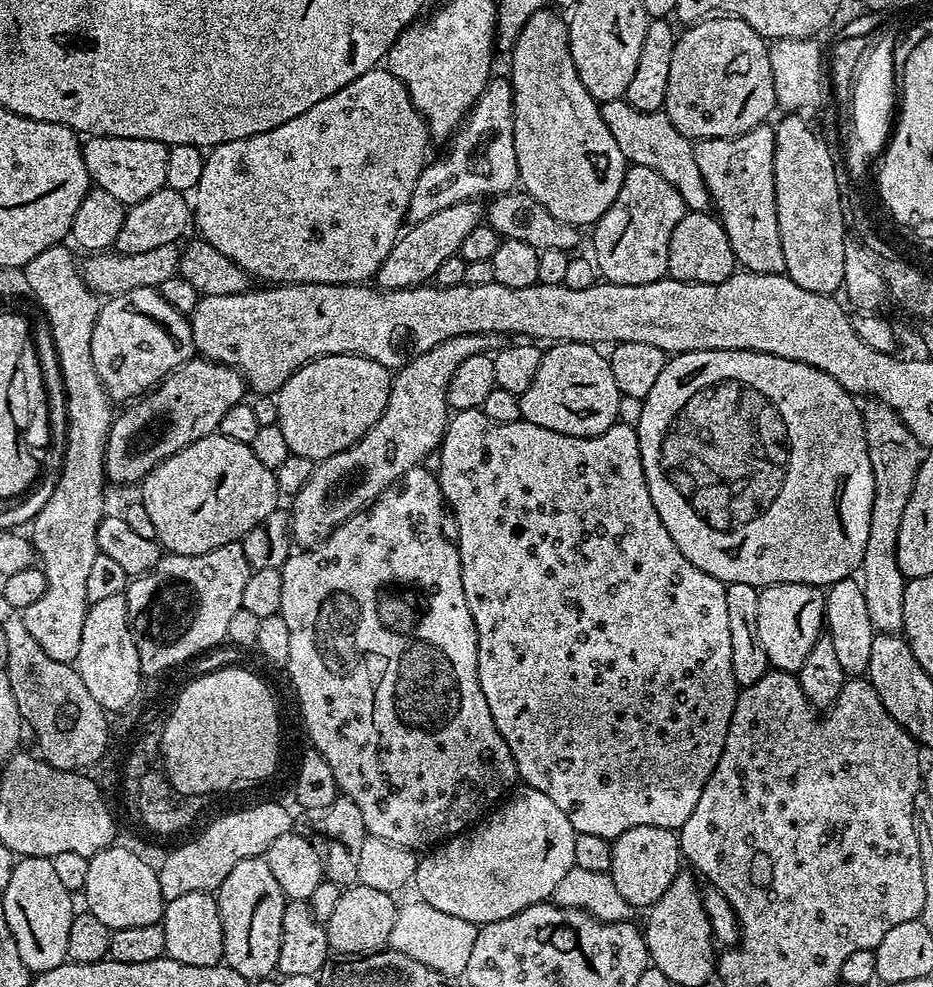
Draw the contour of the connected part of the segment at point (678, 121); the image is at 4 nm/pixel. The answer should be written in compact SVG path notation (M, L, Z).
M713 14L687 25L683 31L676 38L674 59L670 62L670 82L666 82L666 98L662 109L683 136L693 142L710 138L731 140L765 123L769 119L768 115L777 111L768 44L749 24L737 16Z

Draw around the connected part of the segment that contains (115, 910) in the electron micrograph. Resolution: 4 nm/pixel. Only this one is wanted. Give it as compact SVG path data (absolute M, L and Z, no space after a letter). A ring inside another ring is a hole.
M113 846L104 848L98 854L88 857L86 866L86 886L82 890L82 897L86 903L87 911L94 914L94 918L106 922L110 929L125 928L126 926L150 926L161 923L164 919L165 900L162 898L162 886L158 886L157 869L152 868L136 852L128 848Z

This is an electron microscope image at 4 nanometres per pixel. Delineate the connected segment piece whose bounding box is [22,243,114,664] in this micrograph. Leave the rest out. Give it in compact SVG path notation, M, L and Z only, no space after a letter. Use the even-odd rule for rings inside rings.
M63 243L55 244L52 248L42 250L38 258L24 265L26 282L30 282L31 299L40 303L43 319L48 321L54 346L58 350L58 362L64 379L66 390L66 414L68 415L68 441L64 443L62 455L64 461L60 464L60 477L56 484L51 485L52 493L46 506L38 510L38 514L30 521L30 539L35 555L38 557L39 567L46 574L46 591L34 606L26 606L22 609L26 630L30 630L34 642L63 664L72 664L78 654L78 645L82 642L82 622L86 622L88 613L88 599L86 598L86 581L90 569L94 566L94 558L98 555L96 546L96 531L100 521L106 515L104 509L104 484L106 485L106 473L104 471L104 455L106 454L106 442L112 429L114 419L113 401L108 399L106 390L94 370L94 358L90 358L90 334L94 334L94 322L100 313L101 301L95 292L86 286L82 275L81 265L76 264L77 253L71 247Z

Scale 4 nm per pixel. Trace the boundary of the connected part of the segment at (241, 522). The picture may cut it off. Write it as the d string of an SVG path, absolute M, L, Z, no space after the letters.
M219 434L202 438L163 460L153 472L144 477L139 488L138 500L146 506L154 521L156 540L169 553L178 556L197 556L218 546L243 541L247 532L254 530L254 526L258 526L278 508L275 471L262 466L262 462L254 458L250 444L234 442L234 438Z

